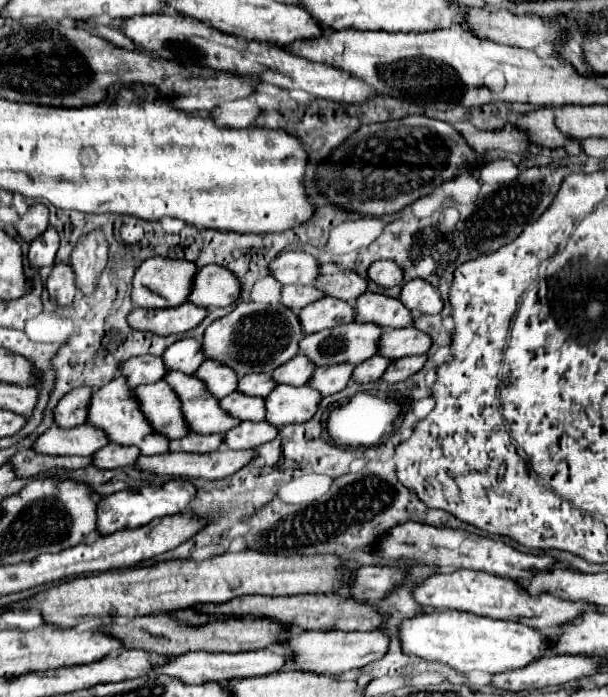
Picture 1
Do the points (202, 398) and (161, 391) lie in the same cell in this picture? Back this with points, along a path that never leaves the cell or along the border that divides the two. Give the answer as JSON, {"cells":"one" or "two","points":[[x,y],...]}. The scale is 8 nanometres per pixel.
{"cells":"two","points":[[165,379],[165,382],[172,386],[177,396],[179,396],[181,410],[192,431]]}

